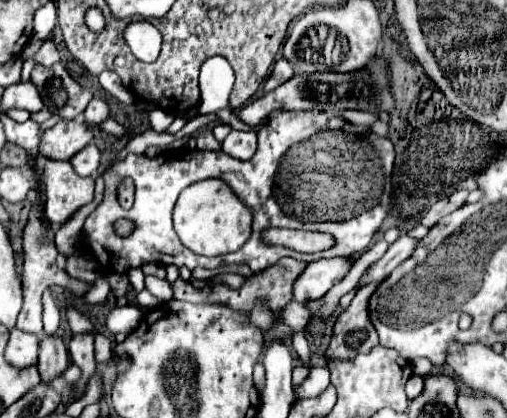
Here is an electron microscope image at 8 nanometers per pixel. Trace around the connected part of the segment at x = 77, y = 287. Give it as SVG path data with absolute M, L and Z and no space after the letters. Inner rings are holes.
M41 193L37 197L37 201L33 203L33 209L29 213L29 221L25 225L23 231L23 273L21 273L21 285L23 285L23 309L19 313L17 319L17 329L25 331L25 333L35 333L41 335L43 333L43 323L41 323L41 295L47 287L57 285L69 289L75 296L82 297L93 285L83 283L78 279L73 279L65 273L59 265L57 265L57 247L55 247L55 231L51 229L51 225L45 219L45 193Z

